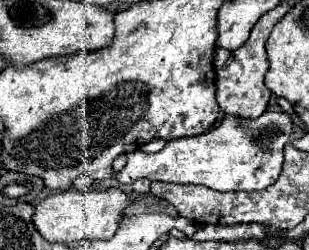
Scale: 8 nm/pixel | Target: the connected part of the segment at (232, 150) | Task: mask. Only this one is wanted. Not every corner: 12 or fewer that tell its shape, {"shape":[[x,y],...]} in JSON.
{"shape":[[286,112],[128,152],[112,176],[264,190],[292,134]]}

